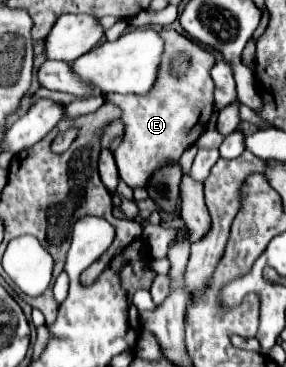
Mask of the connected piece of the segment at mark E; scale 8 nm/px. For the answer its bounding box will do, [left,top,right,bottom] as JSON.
[104,29,214,185]

